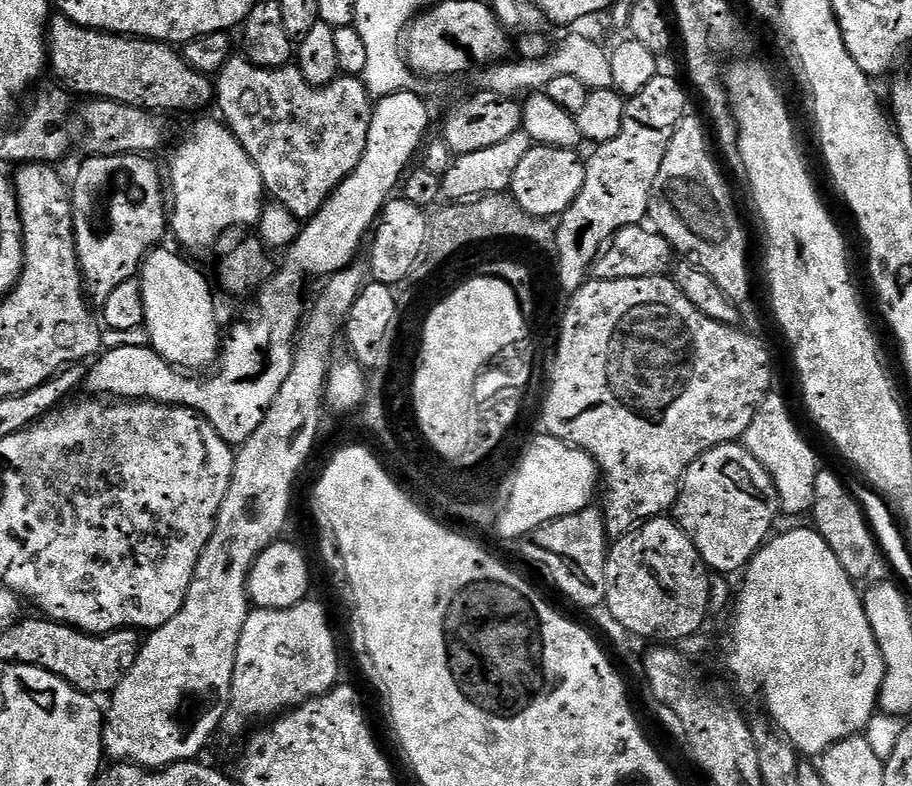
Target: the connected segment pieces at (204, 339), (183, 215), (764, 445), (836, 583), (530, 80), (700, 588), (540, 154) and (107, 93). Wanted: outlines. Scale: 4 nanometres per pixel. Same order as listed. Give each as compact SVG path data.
M164 247L153 248L138 273L149 345L167 364L181 370L211 369L222 347L222 328L220 332L212 288L190 261L179 256L179 251L171 252Z
M216 120L194 121L185 130L180 145L171 149L173 152L168 160L168 168L166 164L166 184L170 189L170 232L171 235L176 235L181 249L193 248L200 252L203 248L210 247L223 232L228 232L231 228L259 225L260 216L266 207L266 193L262 174L258 174L258 166L250 162L250 154L242 150L238 138L228 129L227 124Z
M770 394L761 402L754 414L754 422L744 431L742 443L758 462L769 472L777 488L777 500L780 512L788 516L800 516L811 513L816 499L814 498L814 482L822 470L816 465L816 452L808 445L808 440L796 429L792 416L788 413L788 404L777 394Z
M811 527L808 528L796 528L793 532L782 533L781 536L773 535L744 569L742 573L744 585L738 588L738 595L735 597L734 607L730 612L732 625L728 628L728 641L724 644L724 664L728 667L729 674L736 679L738 687L749 688L752 692L761 692L764 695L765 709L763 708L763 711L770 717L773 725L787 736L789 742L795 746L797 753L805 757L808 755L812 758L819 758L830 746L851 736L861 735L870 722L870 718L877 715L880 691L884 681L884 659L878 650L878 642L870 630L864 601L857 585L852 577L846 574L846 570L842 570L842 562L838 562L834 550L830 550L830 546L820 537L819 532Z
M568 36L557 48L555 45L548 55L540 60L524 60L519 62L520 64L508 63L501 63L499 66L485 71L488 73L484 76L483 91L520 98L525 94L547 89L548 83L562 74L574 74L574 78L579 78L589 90L612 87L610 55L607 51L603 52L588 36Z
M667 515L656 516L652 520L646 520L635 530L624 533L611 545L608 554L608 565L606 566L606 609L628 631L633 637L640 637L645 642L673 642L680 638L686 638L695 632L703 629L704 619L709 619L710 613L708 603L710 602L710 569L704 563L702 557L698 554L698 550L694 546L694 542L690 542L690 538L682 531L675 519L669 518Z
M534 146L518 162L510 193L517 200L518 206L528 215L545 218L559 218L582 190L585 161L580 160L581 153L571 148L546 148Z
M56 14L51 17L46 43L50 72L77 97L85 95L98 100L117 100L126 106L165 114L196 112L213 103L213 81L198 74L198 70L187 64L183 55L167 42L98 32L75 24L69 16Z

